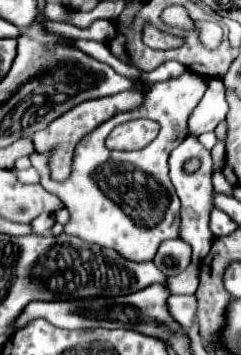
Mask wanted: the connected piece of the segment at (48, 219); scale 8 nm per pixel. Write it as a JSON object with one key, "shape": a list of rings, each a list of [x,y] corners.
{"shape":[[[43,213],[31,225],[35,227],[35,233],[43,235],[43,233],[49,233],[49,229],[53,227],[53,223],[55,223],[55,215],[53,213]]]}

